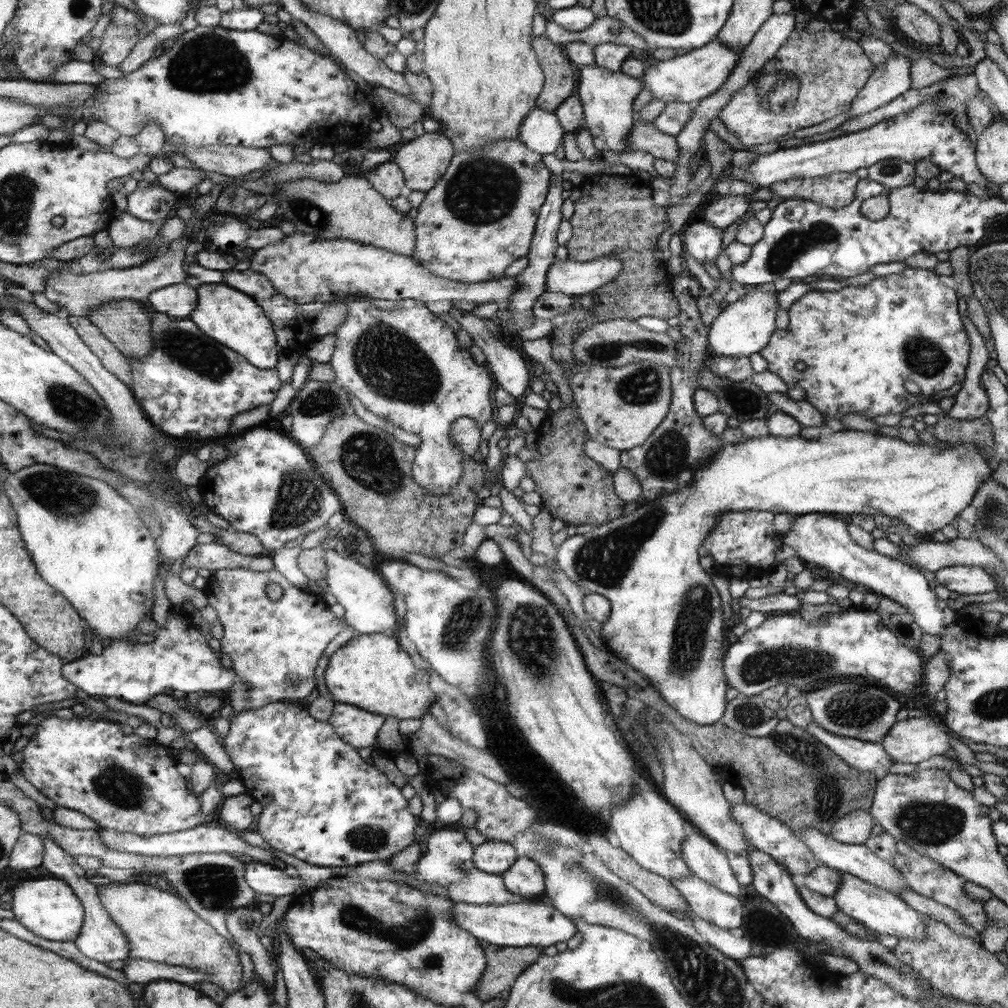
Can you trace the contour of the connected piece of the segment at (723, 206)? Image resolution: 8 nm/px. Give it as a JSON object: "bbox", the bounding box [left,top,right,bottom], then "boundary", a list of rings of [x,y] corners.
{"bbox":[702,195,750,232],"boundary":[[[716,195],[708,200],[708,207],[702,220],[712,224],[714,228],[718,228],[722,232],[750,211],[750,202],[750,198],[744,195]]]}

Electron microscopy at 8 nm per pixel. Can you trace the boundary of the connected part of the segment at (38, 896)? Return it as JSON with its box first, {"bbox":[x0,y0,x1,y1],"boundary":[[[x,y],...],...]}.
{"bbox":[12,876,86,942],"boundary":[[[54,876],[26,880],[18,884],[12,893],[15,916],[20,920],[20,924],[31,930],[35,936],[54,942],[74,942],[78,939],[86,918],[86,910],[66,881]]]}

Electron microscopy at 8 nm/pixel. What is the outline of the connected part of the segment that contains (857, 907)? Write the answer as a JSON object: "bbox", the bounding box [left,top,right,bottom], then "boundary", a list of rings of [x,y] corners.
{"bbox":[834,871,926,942],"boundary":[[[840,871],[840,874],[842,874],[840,890],[836,891],[834,899],[844,914],[860,921],[860,924],[864,924],[874,932],[886,936],[895,936],[899,940],[917,940],[919,942],[925,936],[926,924],[924,924],[923,915],[912,908],[902,897],[888,892],[886,889],[881,889],[878,885],[870,884],[868,881],[850,873]]]}

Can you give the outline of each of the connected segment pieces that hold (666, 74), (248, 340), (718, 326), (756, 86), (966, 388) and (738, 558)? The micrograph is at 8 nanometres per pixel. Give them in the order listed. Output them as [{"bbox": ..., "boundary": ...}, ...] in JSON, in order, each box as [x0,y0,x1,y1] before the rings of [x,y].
[{"bbox":[641,40,741,103],"boundary":[[[714,40],[703,48],[688,51],[684,56],[676,56],[668,61],[660,61],[644,70],[641,80],[643,87],[650,90],[654,99],[669,103],[682,101],[685,103],[699,102],[706,99],[728,80],[732,70],[741,60],[739,50],[731,50],[720,40]]]},{"bbox":[190,283,282,368],"boundary":[[[202,283],[196,292],[199,295],[199,306],[196,307],[194,314],[190,315],[190,320],[195,321],[213,340],[220,341],[245,356],[249,362],[256,365],[256,368],[276,368],[282,347],[276,340],[275,326],[271,318],[253,297],[224,284]]]},{"bbox":[708,289,778,357],"boundary":[[[762,289],[747,292],[734,303],[724,303],[716,320],[708,327],[708,344],[711,355],[727,357],[749,357],[760,353],[770,342],[776,328],[776,312],[778,312],[778,291]]]},{"bbox":[717,29,875,150],"boundary":[[[796,29],[779,53],[756,71],[750,83],[728,99],[717,118],[738,138],[744,150],[774,142],[850,111],[874,70],[875,64],[860,42],[846,38],[843,33],[833,29],[820,32]]]},{"bbox":[944,316,990,420],"boundary":[[[968,316],[962,317],[962,322],[971,342],[969,363],[962,388],[954,396],[952,408],[944,415],[960,420],[972,420],[986,415],[989,407],[989,398],[984,387],[980,386],[980,380],[990,356],[984,345],[985,333],[981,333]]]},{"bbox":[704,511,782,574],"boundary":[[[768,511],[726,512],[705,539],[704,548],[714,564],[726,566],[726,574],[762,574],[760,570],[774,564],[774,552],[782,544],[782,535],[776,536],[772,522],[774,514]]]}]

